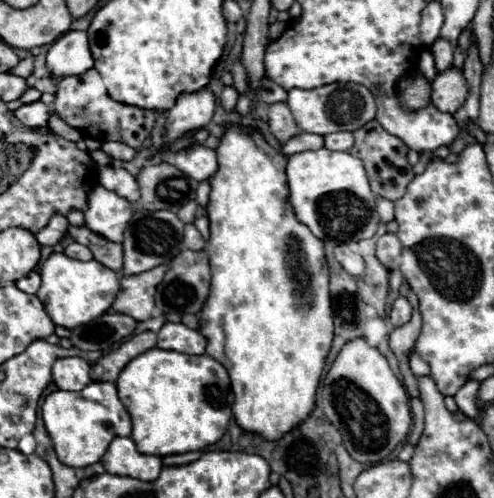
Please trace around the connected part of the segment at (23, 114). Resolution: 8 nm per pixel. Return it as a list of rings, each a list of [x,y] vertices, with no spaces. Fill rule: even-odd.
[[[36,101],[36,103],[22,105],[20,109],[14,111],[14,115],[20,119],[22,125],[32,127],[32,129],[38,129],[38,127],[46,127],[48,125],[48,119],[50,119],[52,111],[42,101]]]

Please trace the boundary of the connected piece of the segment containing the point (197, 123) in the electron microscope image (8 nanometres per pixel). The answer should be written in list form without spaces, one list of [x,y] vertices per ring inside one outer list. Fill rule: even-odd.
[[[204,87],[194,93],[182,93],[176,99],[176,105],[166,111],[166,137],[176,141],[188,131],[206,127],[214,115],[214,93]]]

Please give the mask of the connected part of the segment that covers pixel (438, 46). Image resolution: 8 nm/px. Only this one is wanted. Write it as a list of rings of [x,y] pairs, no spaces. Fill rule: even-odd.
[[[438,39],[432,47],[430,47],[430,51],[432,51],[432,55],[434,55],[434,63],[436,63],[436,71],[444,71],[444,69],[448,69],[450,65],[452,65],[452,45],[448,43],[448,41],[444,41],[444,39]]]

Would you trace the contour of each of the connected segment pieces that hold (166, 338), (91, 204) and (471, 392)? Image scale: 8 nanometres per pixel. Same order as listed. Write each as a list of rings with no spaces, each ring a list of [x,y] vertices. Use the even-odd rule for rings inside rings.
[[[164,323],[158,333],[158,347],[186,355],[204,355],[206,341],[200,331],[188,329],[182,323]]]
[[[96,185],[88,197],[88,211],[84,217],[90,231],[112,243],[122,243],[124,229],[132,219],[132,203],[114,191]]]
[[[468,381],[456,395],[454,395],[454,399],[456,399],[456,403],[458,403],[458,409],[466,415],[466,417],[470,417],[470,419],[474,419],[476,415],[478,415],[478,409],[476,409],[476,393],[478,393],[478,381]]]

